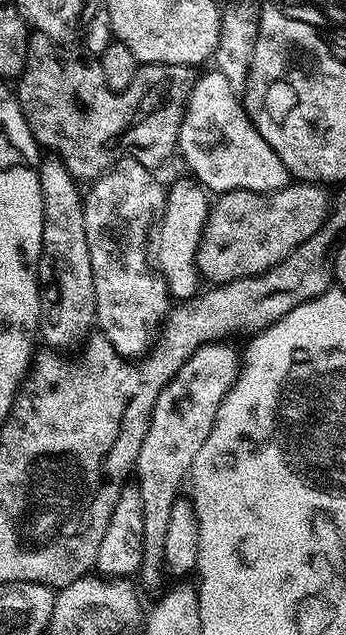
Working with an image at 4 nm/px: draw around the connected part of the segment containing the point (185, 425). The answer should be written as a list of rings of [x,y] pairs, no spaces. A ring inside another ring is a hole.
[[[222,342],[205,344],[194,351],[184,366],[180,366],[168,386],[164,386],[160,398],[156,398],[150,425],[140,446],[136,465],[136,483],[140,498],[144,498],[144,554],[140,577],[150,588],[158,588],[162,584],[166,562],[164,538],[168,535],[172,506],[180,499],[178,487],[182,480],[184,484],[184,478],[189,477],[192,462],[196,454],[200,454],[200,446],[204,446],[208,434],[212,434],[220,402],[233,384],[240,367],[239,353],[226,347],[230,346]]]

